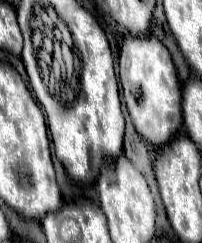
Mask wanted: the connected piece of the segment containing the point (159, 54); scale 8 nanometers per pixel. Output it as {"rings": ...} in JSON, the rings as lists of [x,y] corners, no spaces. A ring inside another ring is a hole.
{"rings":[[[153,35],[127,37],[119,51],[119,77],[131,121],[145,143],[161,147],[181,129],[181,85],[169,51]]]}

